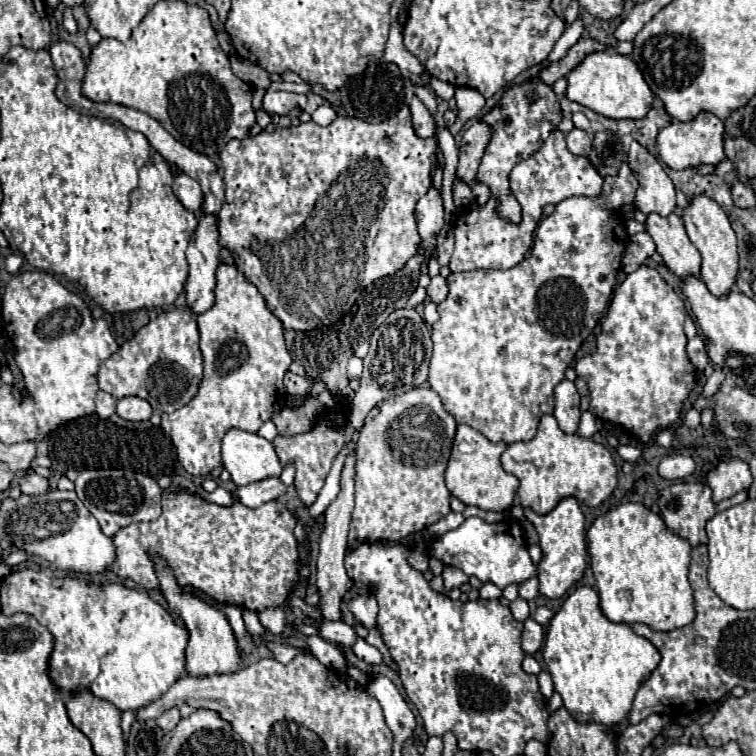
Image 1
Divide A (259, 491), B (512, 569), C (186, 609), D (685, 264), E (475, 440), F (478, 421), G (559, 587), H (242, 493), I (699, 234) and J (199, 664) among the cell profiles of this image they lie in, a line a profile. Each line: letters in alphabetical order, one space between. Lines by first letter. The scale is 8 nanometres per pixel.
A H
B
C J
D
E
F
G
I

